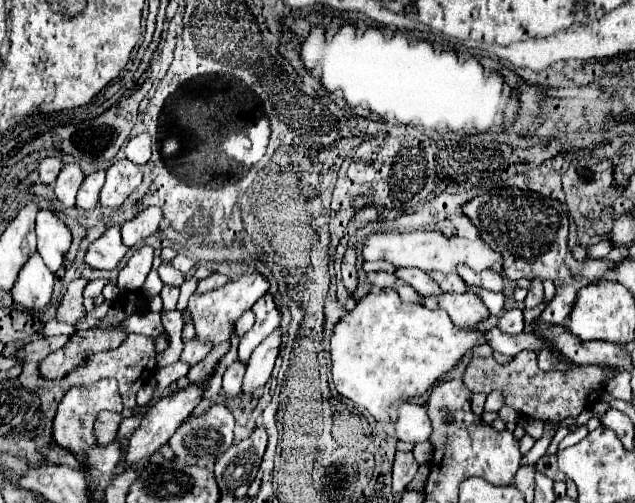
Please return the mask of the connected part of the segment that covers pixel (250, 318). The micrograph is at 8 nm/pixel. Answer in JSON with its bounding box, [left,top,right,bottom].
[236,310,254,338]

